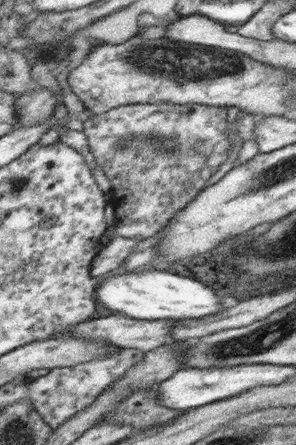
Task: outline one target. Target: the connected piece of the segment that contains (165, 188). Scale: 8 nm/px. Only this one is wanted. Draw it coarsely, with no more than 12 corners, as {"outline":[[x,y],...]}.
{"outline":[[130,104],[84,121],[110,240],[152,238],[228,157],[225,107]]}

